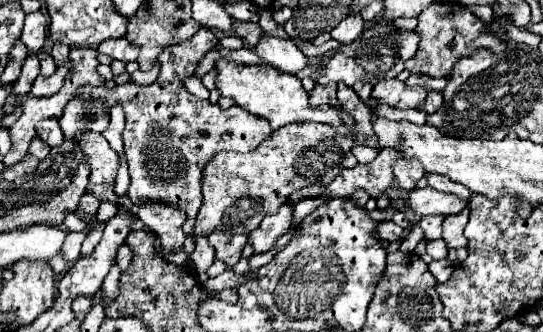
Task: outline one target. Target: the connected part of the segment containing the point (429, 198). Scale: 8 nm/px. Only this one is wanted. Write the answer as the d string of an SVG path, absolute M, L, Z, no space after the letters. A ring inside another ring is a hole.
M430 186L418 190L410 190L410 202L408 206L414 210L414 214L418 216L428 216L428 214L442 214L442 216L450 216L450 214L458 214L462 212L468 202L454 196L454 194L444 194L438 192Z

